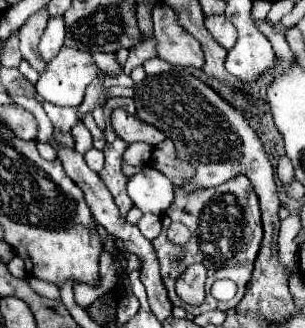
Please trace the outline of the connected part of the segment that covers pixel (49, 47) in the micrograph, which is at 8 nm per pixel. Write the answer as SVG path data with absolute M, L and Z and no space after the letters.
M51 17L49 23L47 23L47 29L39 41L39 55L41 59L47 63L51 61L61 45L63 45L63 39L65 39L65 25L63 25L63 17Z

